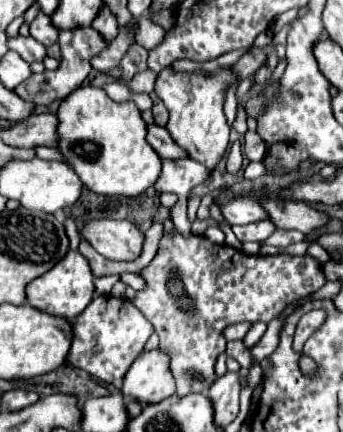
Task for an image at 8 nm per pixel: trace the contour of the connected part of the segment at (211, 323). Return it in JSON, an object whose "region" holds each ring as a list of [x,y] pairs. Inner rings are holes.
{"region":[[[175,232],[173,238],[163,236],[159,244],[159,252],[153,262],[141,270],[141,276],[147,280],[147,288],[137,292],[133,304],[141,310],[141,314],[155,326],[161,342],[159,348],[171,356],[171,372],[177,380],[177,394],[187,396],[191,392],[205,394],[215,380],[215,360],[225,350],[223,328],[237,322],[271,322],[289,302],[305,298],[317,292],[327,284],[323,266],[313,256],[291,256],[291,254],[275,254],[275,256],[245,256],[243,252],[211,244],[205,236],[183,238]]]}

